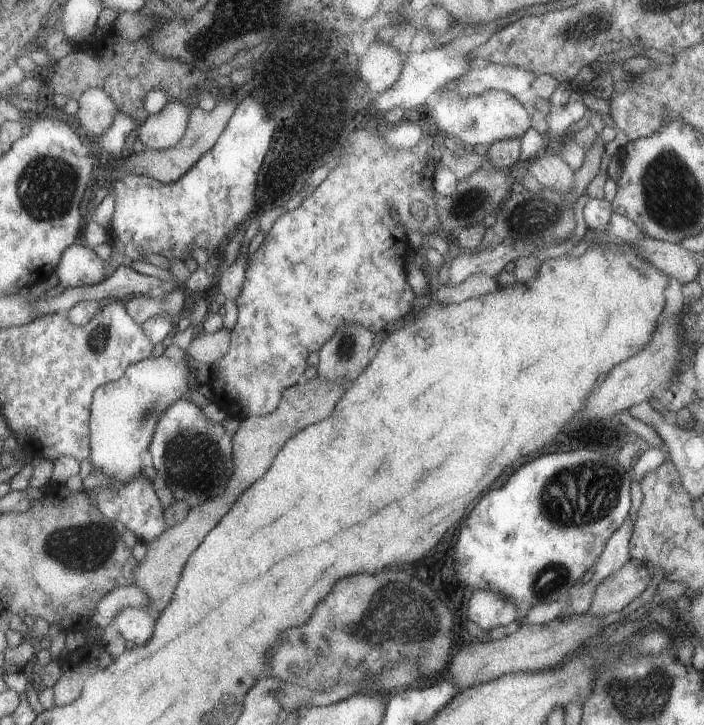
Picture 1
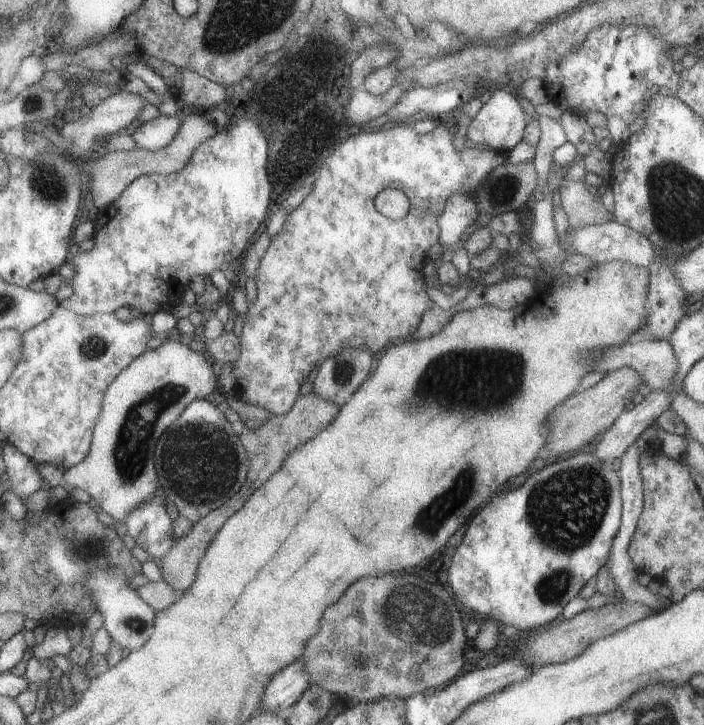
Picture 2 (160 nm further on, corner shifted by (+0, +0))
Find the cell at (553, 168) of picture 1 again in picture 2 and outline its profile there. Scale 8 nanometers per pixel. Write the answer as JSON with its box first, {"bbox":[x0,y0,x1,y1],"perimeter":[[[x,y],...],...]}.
{"bbox":[555,177,614,229],"perimeter":[[[564,177],[555,192],[560,196],[560,206],[568,218],[568,226],[571,229],[614,220],[614,216],[605,209],[599,197],[589,193],[582,181],[569,181]]]}

